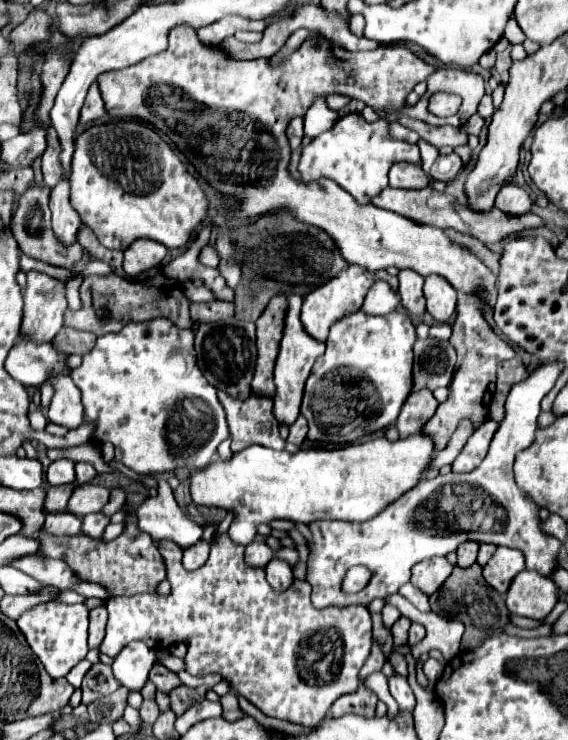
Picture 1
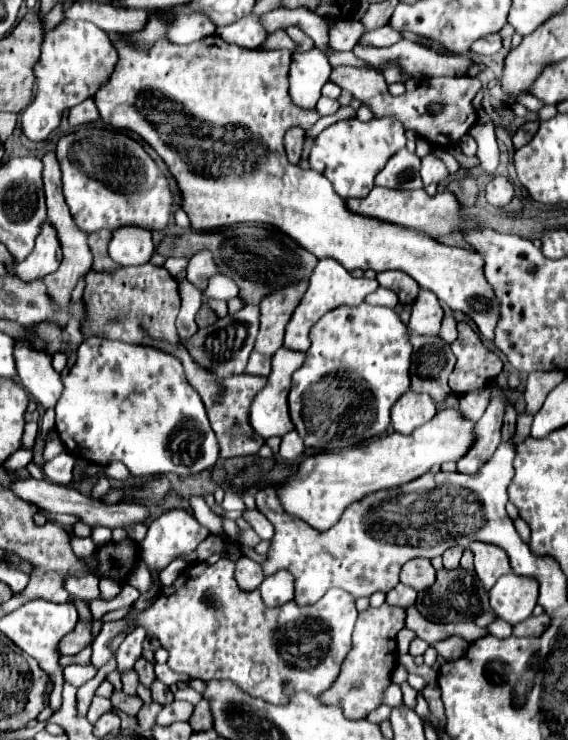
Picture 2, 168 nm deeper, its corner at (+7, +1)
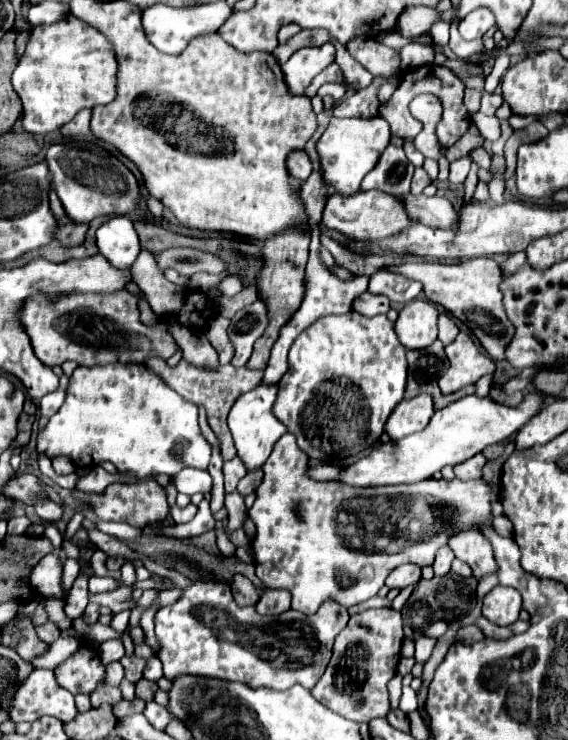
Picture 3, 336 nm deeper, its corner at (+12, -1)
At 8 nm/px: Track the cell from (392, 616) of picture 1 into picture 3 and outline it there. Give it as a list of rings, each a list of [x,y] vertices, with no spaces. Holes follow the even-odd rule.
[[[368,609],[350,617],[348,625],[334,641],[332,659],[324,675],[312,689],[316,701],[326,705],[330,711],[358,723],[386,717],[390,711],[388,681],[396,675],[402,637],[402,617],[396,609]]]

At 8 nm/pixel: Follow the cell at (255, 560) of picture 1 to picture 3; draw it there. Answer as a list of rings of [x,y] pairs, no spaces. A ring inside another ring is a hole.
[[[236,575],[234,583],[232,583],[232,595],[238,603],[238,607],[246,607],[246,605],[256,605],[260,599],[260,589],[256,589],[246,577]]]

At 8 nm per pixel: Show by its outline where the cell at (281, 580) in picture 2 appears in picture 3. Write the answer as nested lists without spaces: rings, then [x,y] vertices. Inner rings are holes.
[[[266,589],[262,591],[260,601],[256,603],[256,611],[260,615],[280,615],[290,609],[290,593],[284,589]]]

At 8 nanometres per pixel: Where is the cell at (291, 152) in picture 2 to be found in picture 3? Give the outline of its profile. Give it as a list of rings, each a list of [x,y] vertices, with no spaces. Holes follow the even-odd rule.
[[[304,151],[290,153],[286,165],[288,165],[288,171],[292,173],[292,177],[302,179],[302,181],[306,181],[308,175],[312,173],[312,163],[310,163],[310,159],[308,159],[308,155]]]

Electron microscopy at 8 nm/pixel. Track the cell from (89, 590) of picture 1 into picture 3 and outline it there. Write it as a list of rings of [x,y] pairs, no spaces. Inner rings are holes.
[[[96,575],[90,579],[90,593],[104,593],[104,591],[110,591],[114,587],[118,587],[118,585],[112,579],[102,579]]]

